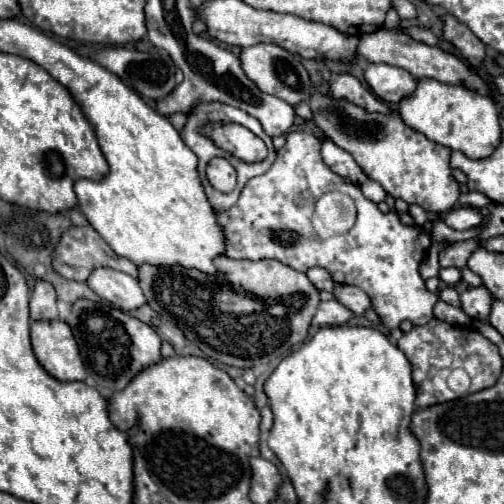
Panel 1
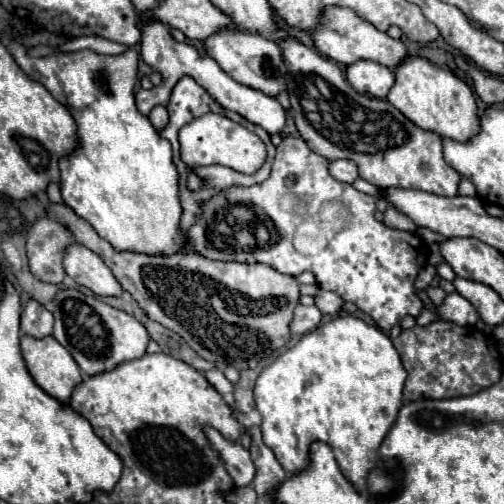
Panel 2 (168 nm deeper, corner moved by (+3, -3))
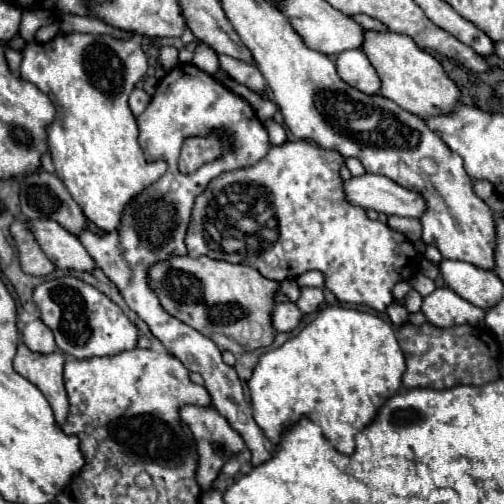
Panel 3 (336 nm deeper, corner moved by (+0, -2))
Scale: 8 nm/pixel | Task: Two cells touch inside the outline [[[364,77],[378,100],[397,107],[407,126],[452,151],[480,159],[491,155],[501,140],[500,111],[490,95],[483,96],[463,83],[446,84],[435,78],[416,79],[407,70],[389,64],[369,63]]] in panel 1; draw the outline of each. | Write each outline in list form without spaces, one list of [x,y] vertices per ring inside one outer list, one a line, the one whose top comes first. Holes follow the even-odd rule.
[[[369,63],[364,77],[375,97],[391,107],[397,107],[398,102],[416,88],[416,78],[407,70],[389,64]]]
[[[435,78],[416,79],[415,91],[404,96],[397,109],[407,126],[452,151],[463,152],[471,159],[491,155],[501,140],[500,111],[496,104],[490,95],[483,96],[463,83],[446,84]]]

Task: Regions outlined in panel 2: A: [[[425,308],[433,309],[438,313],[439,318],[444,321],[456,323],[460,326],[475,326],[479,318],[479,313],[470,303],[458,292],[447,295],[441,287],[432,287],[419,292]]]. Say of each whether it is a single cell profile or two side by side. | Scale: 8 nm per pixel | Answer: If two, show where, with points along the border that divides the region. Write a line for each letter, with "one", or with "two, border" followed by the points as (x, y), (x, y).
A: two, border (424, 291), (435, 306), (438, 306), (447, 295)

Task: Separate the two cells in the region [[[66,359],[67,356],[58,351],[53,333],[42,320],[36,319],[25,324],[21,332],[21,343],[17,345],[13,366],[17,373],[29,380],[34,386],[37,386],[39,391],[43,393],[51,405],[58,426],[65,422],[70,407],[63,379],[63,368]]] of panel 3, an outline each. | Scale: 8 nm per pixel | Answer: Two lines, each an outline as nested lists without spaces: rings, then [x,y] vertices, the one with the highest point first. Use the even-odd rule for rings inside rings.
[[[40,319],[25,324],[21,332],[21,342],[28,350],[37,354],[48,355],[58,351],[53,333]]]
[[[21,342],[17,345],[13,362],[17,373],[37,386],[48,400],[58,426],[65,422],[70,407],[63,379],[66,359],[67,356],[61,351],[55,351],[48,355],[31,352]]]

